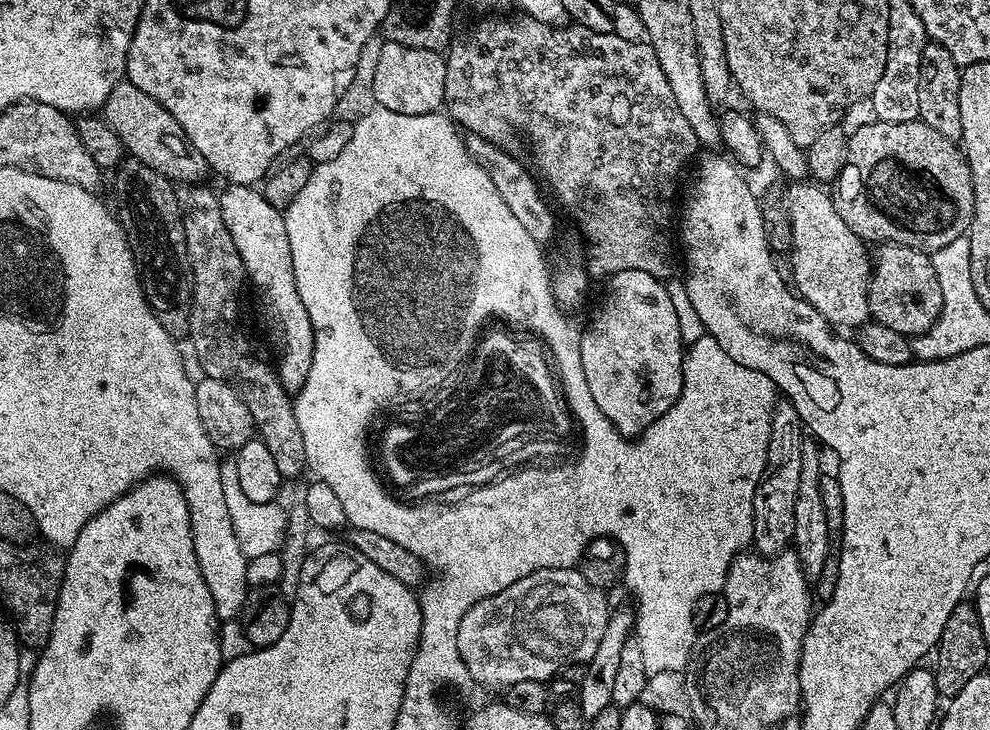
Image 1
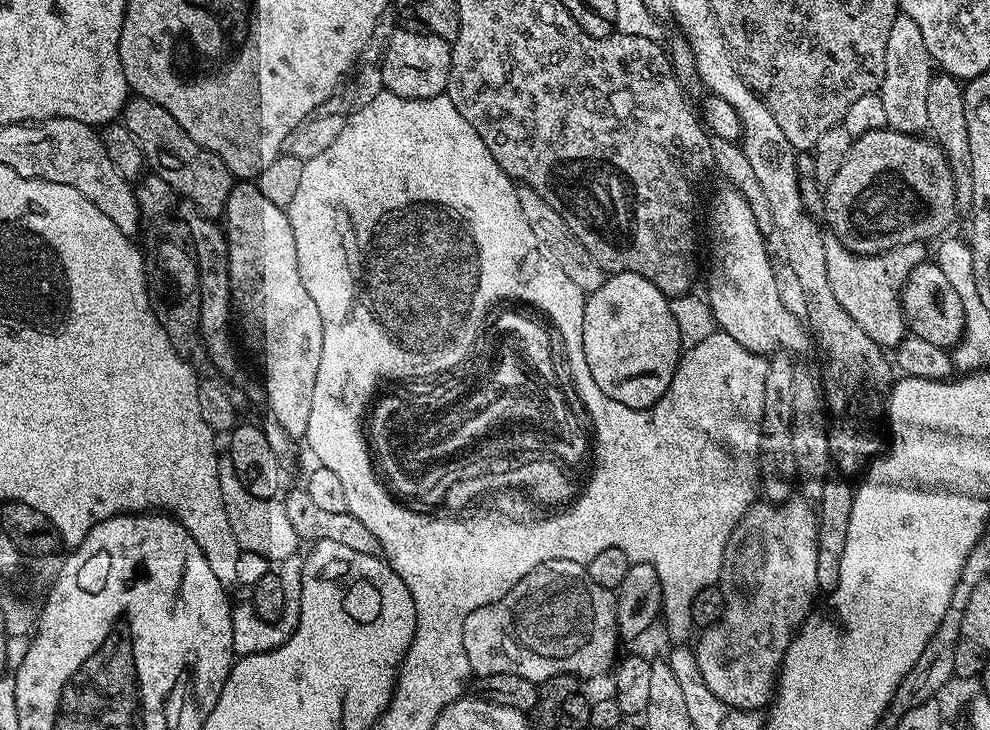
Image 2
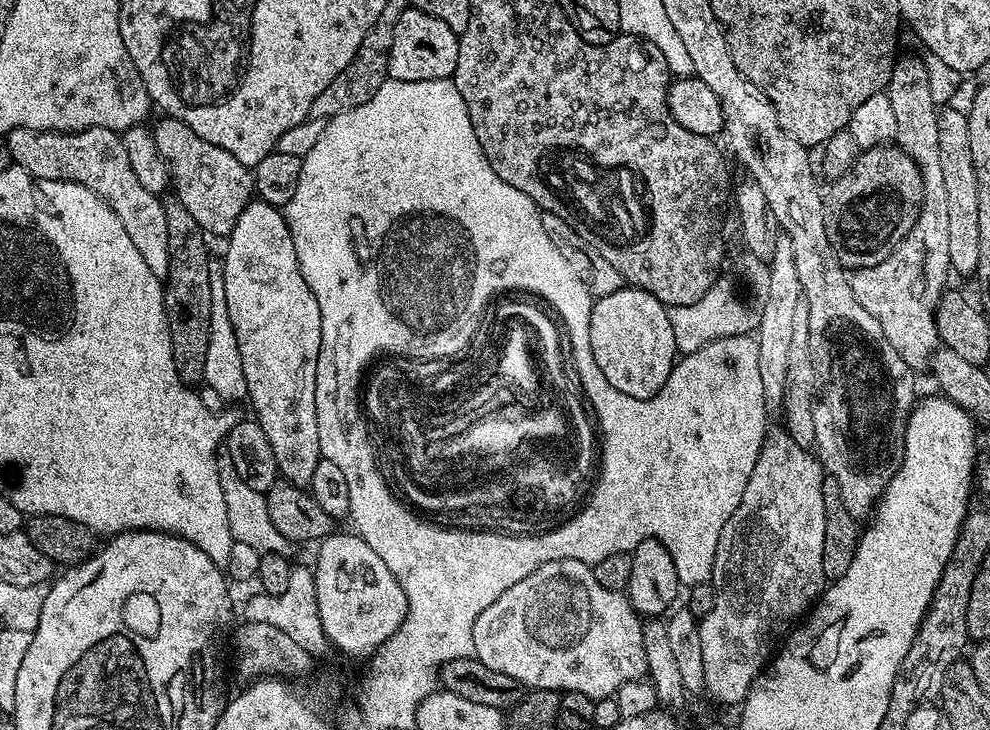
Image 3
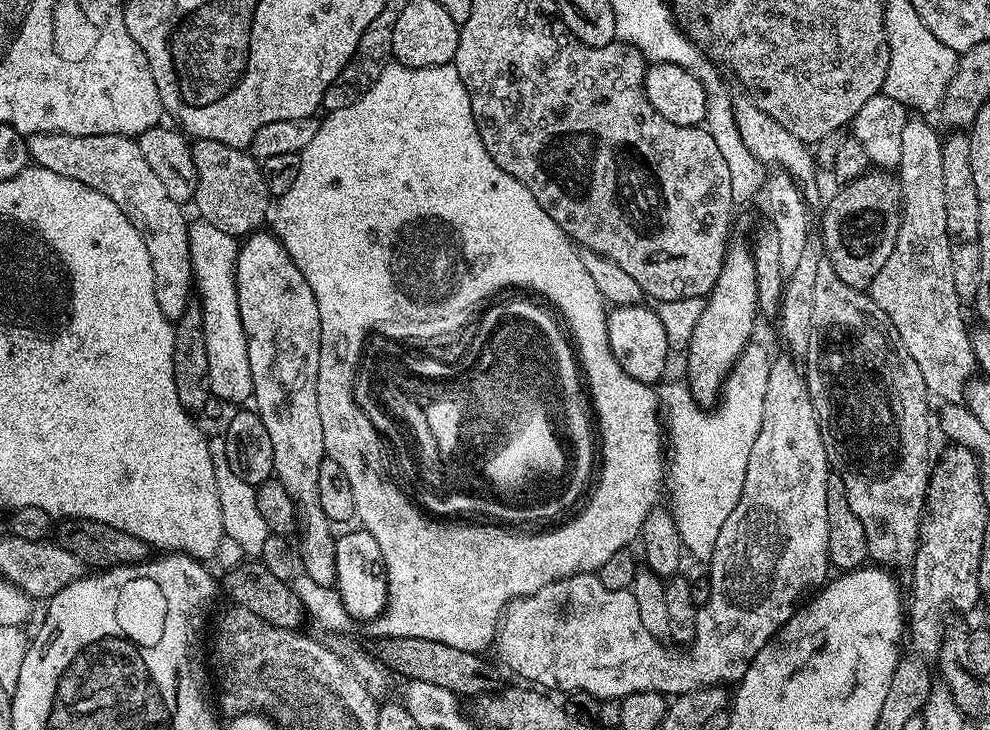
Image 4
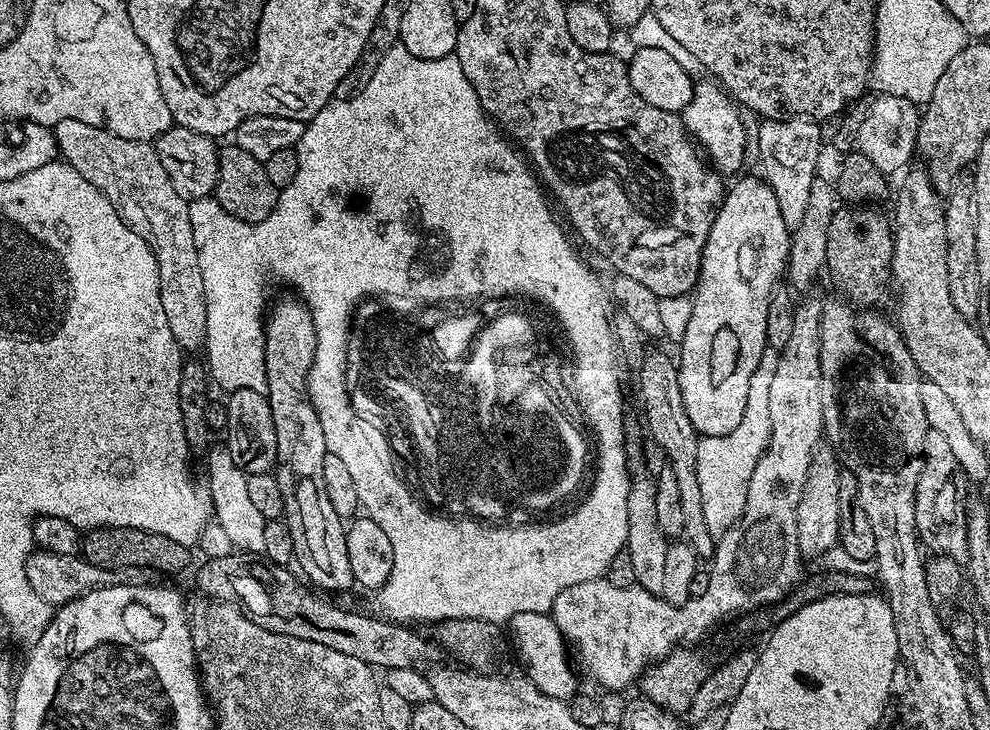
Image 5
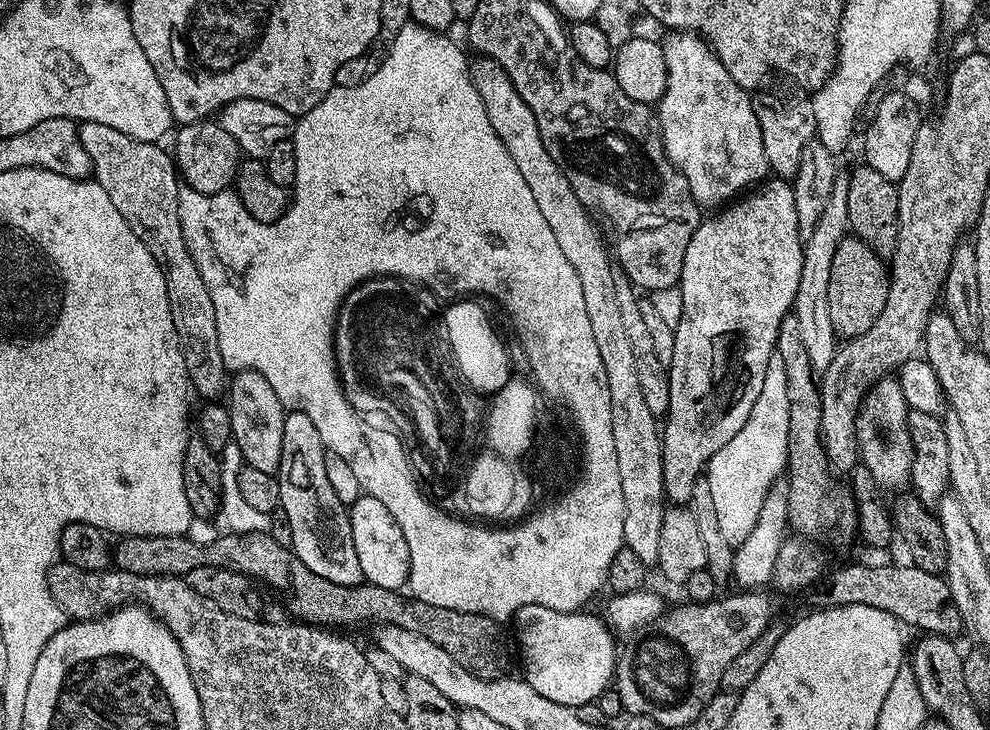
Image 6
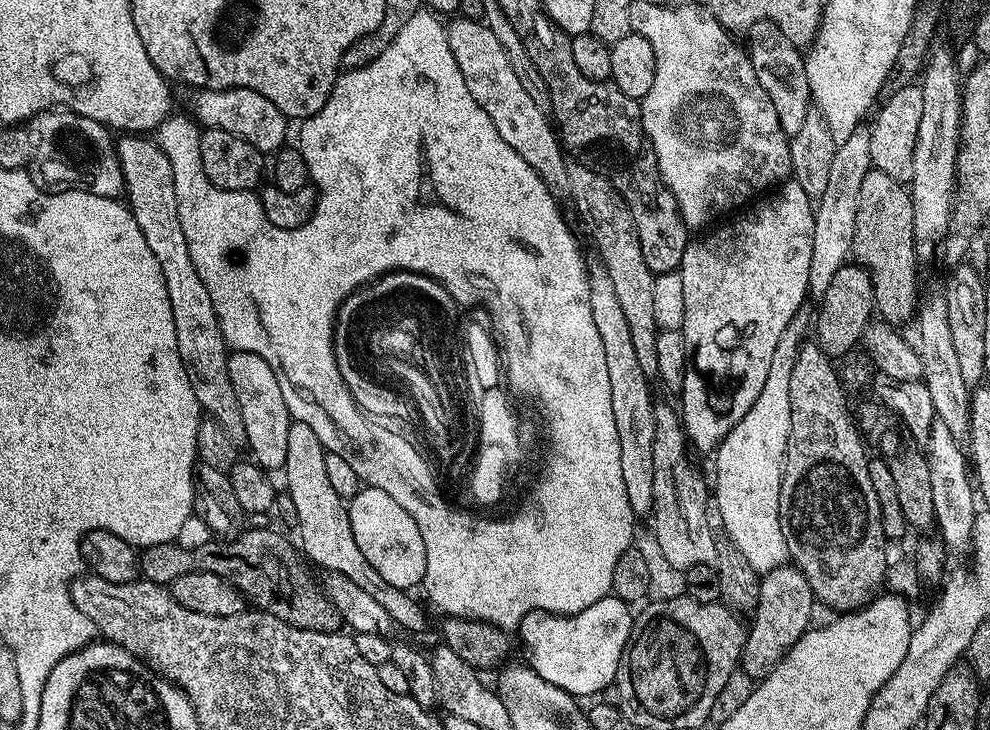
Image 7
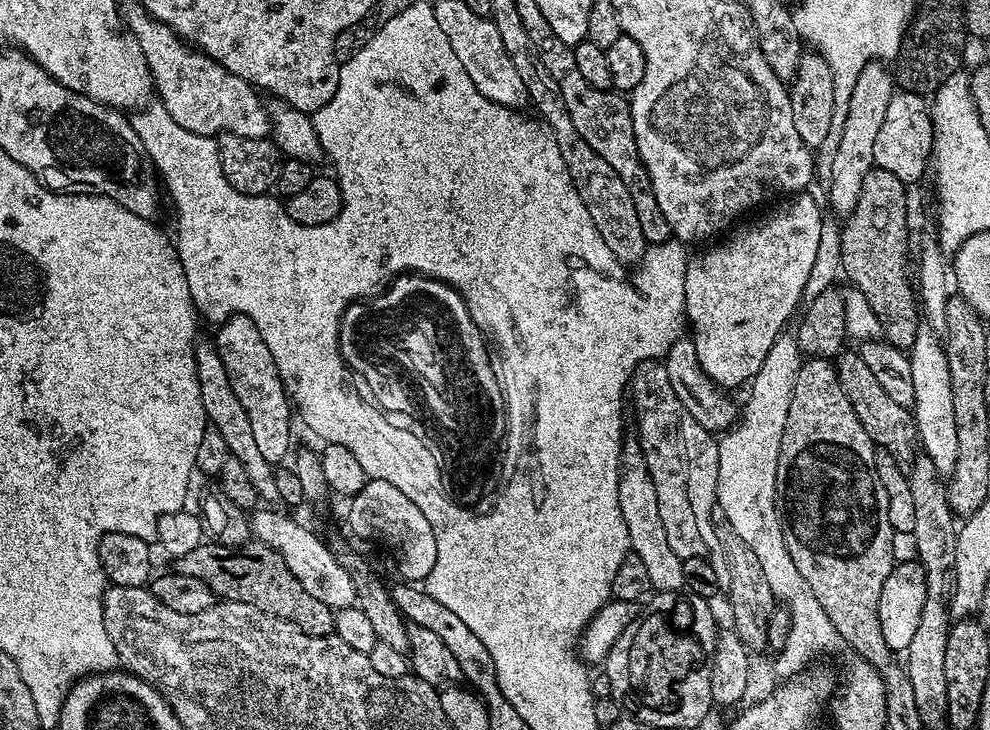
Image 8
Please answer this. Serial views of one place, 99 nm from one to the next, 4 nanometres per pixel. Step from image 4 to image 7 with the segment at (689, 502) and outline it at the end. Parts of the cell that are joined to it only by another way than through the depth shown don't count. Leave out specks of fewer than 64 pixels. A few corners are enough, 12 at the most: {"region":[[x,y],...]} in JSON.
{"region":[[805,302],[758,399],[714,453],[722,530],[760,574],[790,560],[780,525],[790,375]]}

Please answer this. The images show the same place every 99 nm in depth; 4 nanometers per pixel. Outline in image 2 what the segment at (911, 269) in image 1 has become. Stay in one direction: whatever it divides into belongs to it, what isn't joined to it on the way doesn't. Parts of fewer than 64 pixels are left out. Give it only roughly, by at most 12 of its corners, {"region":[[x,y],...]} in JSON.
{"region":[[934,262],[917,264],[900,305],[911,335],[955,348],[962,298]]}

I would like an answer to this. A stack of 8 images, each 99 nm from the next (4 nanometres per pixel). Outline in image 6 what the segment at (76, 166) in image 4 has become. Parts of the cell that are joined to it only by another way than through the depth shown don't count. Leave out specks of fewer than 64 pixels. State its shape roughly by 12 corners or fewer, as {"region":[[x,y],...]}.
{"region":[[79,125],[92,176],[160,263],[193,393],[230,373],[182,238],[173,157]]}

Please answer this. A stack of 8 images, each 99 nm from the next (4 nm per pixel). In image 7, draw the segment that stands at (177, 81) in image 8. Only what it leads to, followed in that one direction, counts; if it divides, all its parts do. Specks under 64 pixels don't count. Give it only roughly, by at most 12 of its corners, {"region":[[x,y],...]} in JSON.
{"region":[[202,88],[197,125],[226,130],[265,154],[285,147],[290,121],[245,88]]}

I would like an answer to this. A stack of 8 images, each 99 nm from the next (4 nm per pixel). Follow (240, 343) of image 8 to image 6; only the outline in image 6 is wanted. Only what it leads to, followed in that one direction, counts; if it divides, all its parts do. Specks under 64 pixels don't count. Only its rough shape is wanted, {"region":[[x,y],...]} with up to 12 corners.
{"region":[[254,371],[226,388],[235,451],[276,476],[286,409]]}

